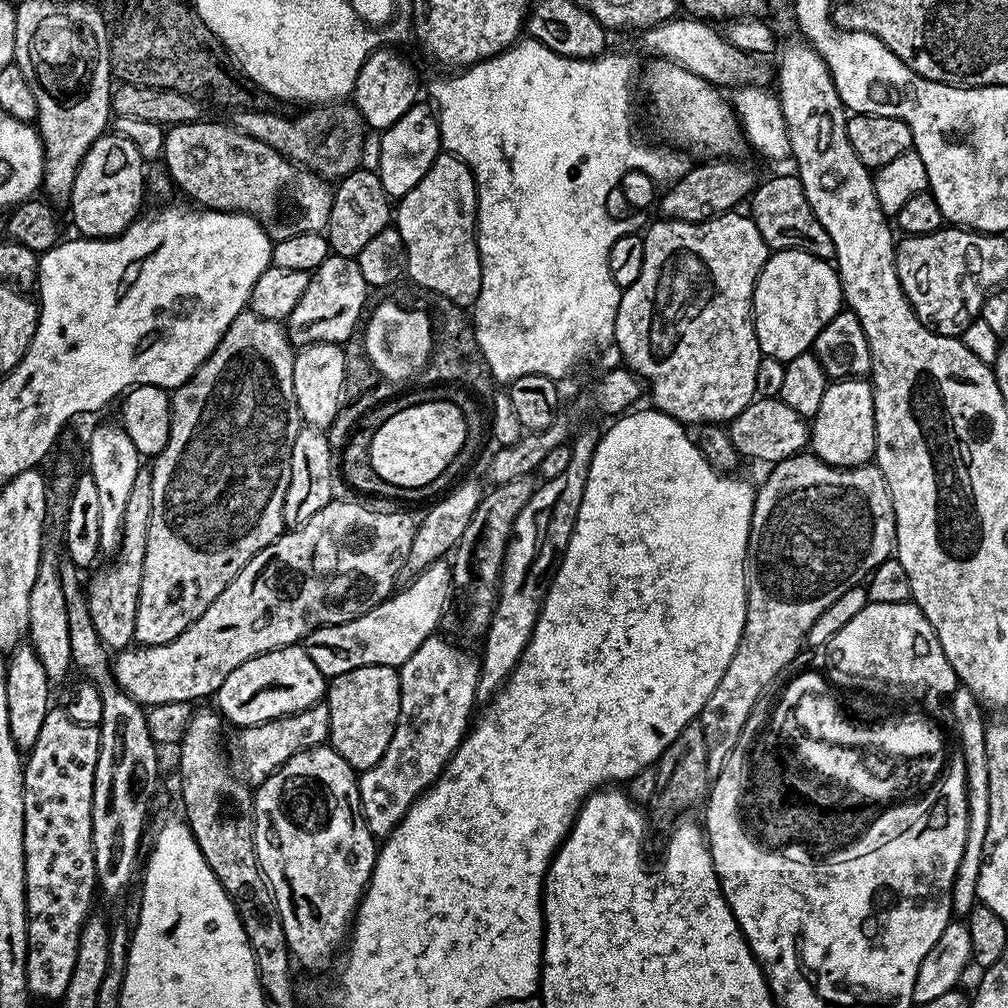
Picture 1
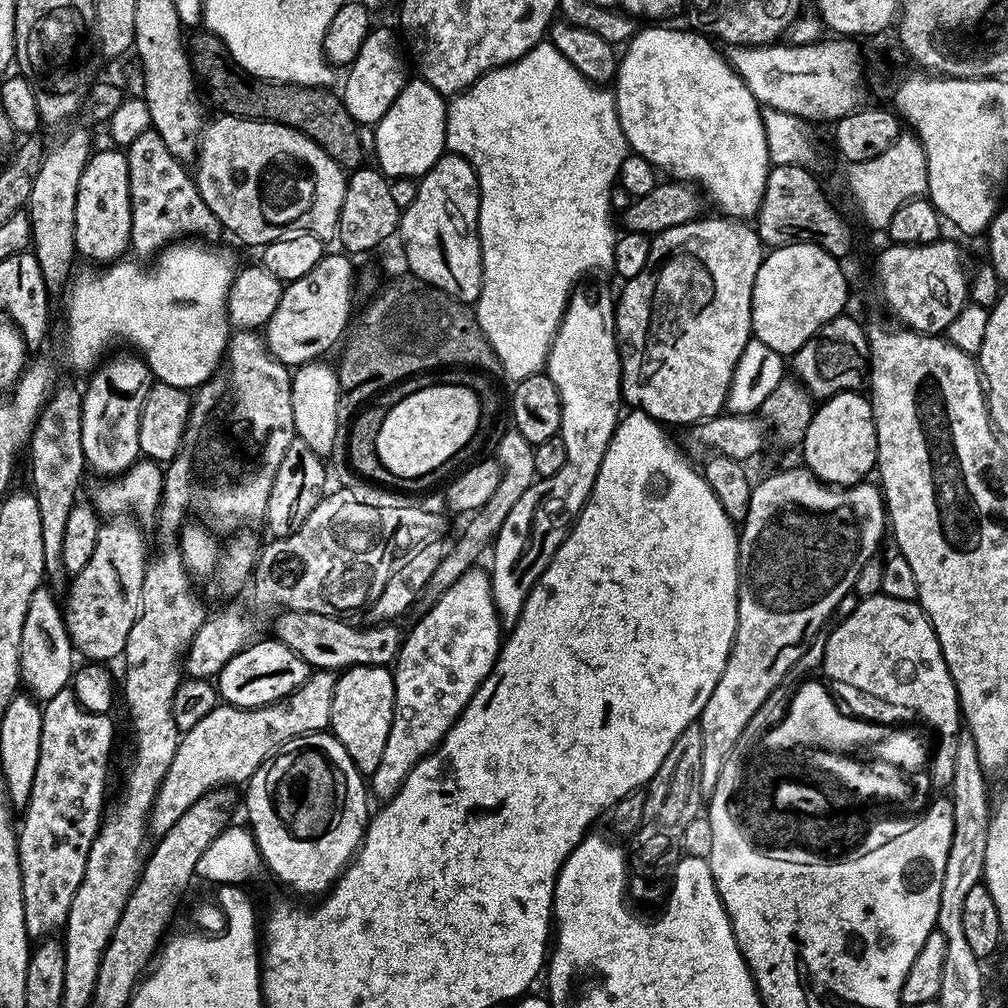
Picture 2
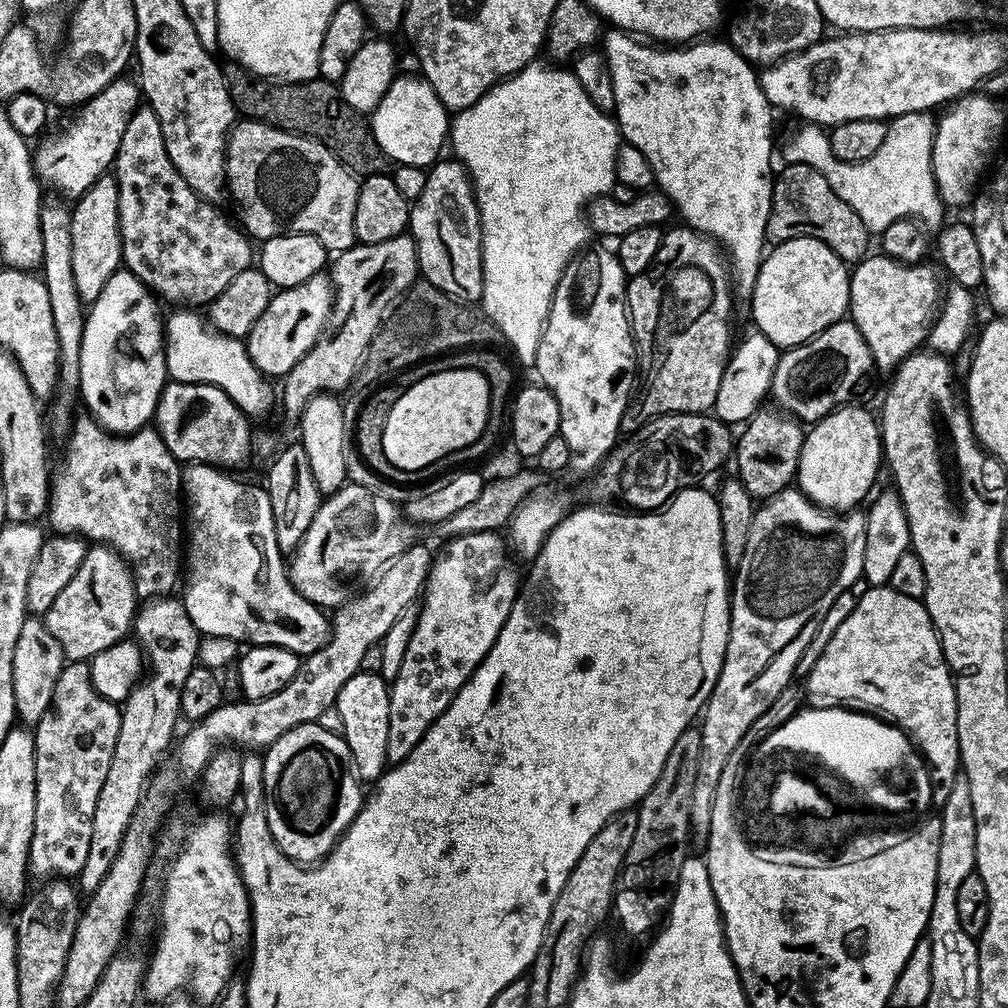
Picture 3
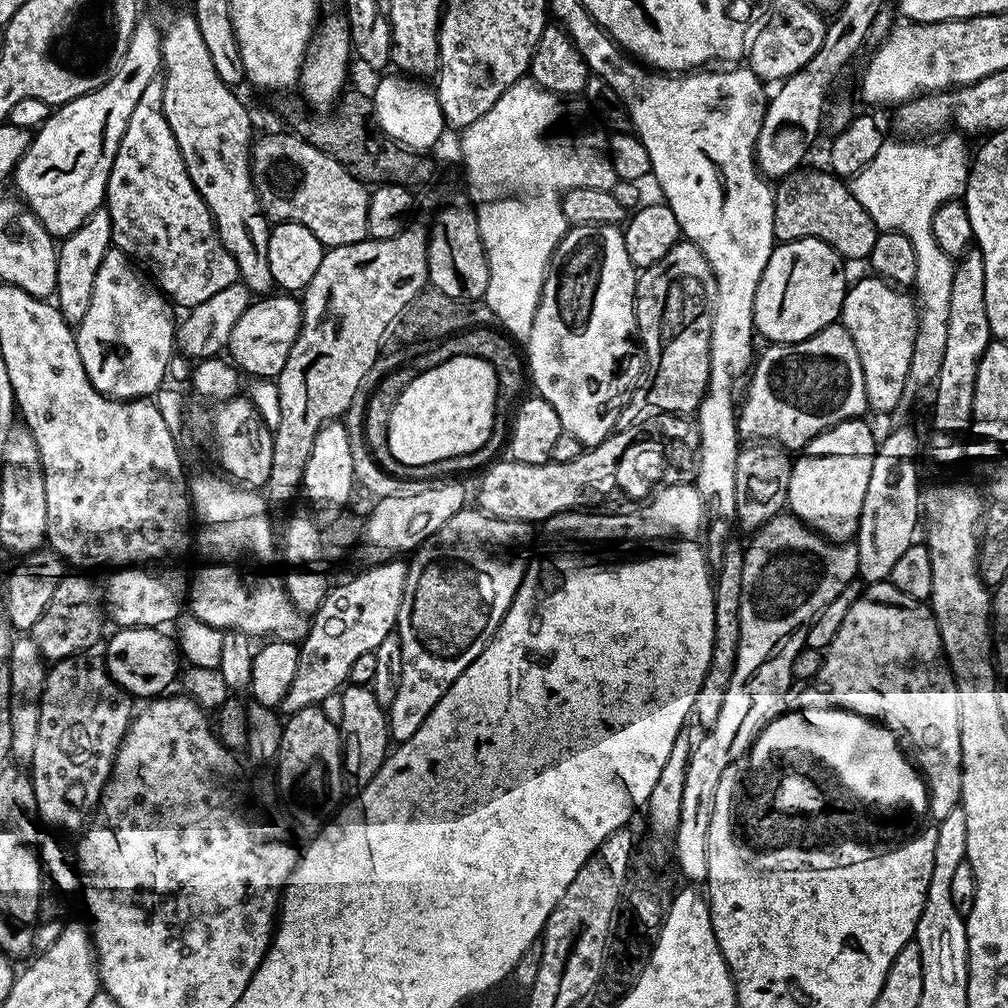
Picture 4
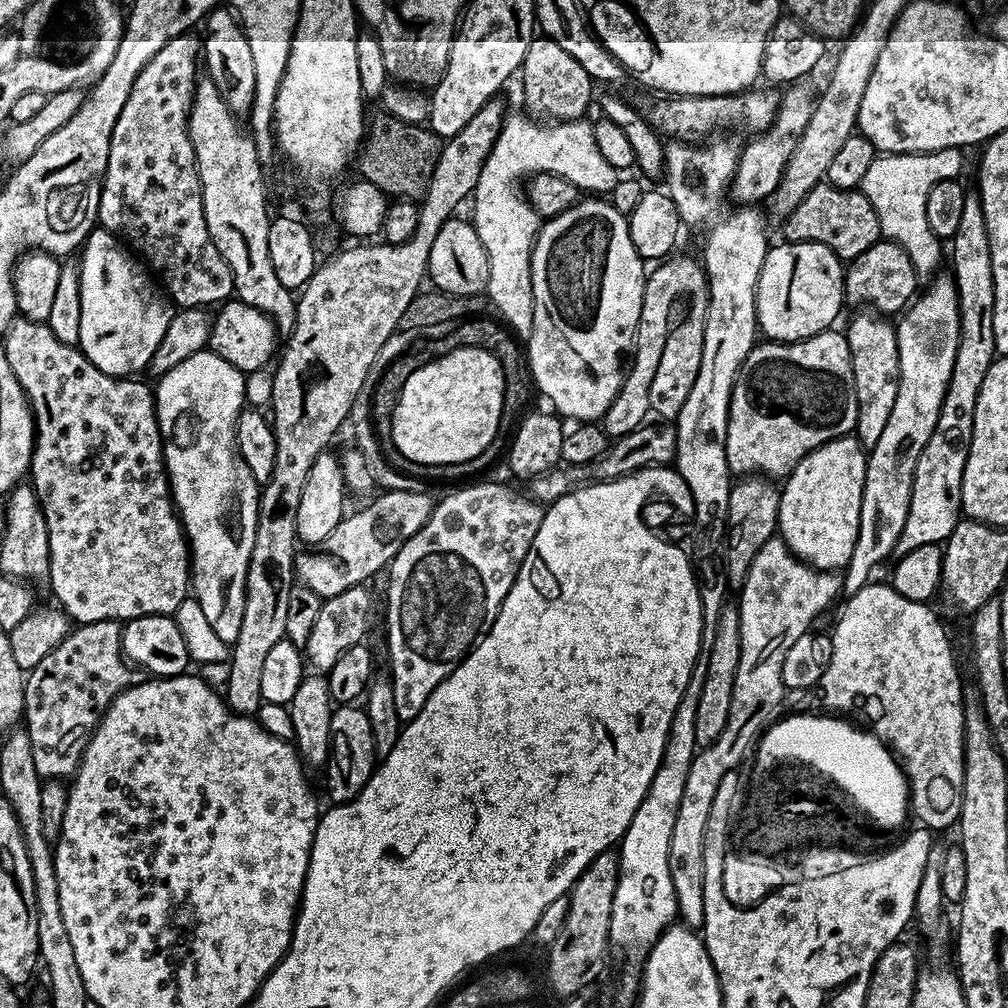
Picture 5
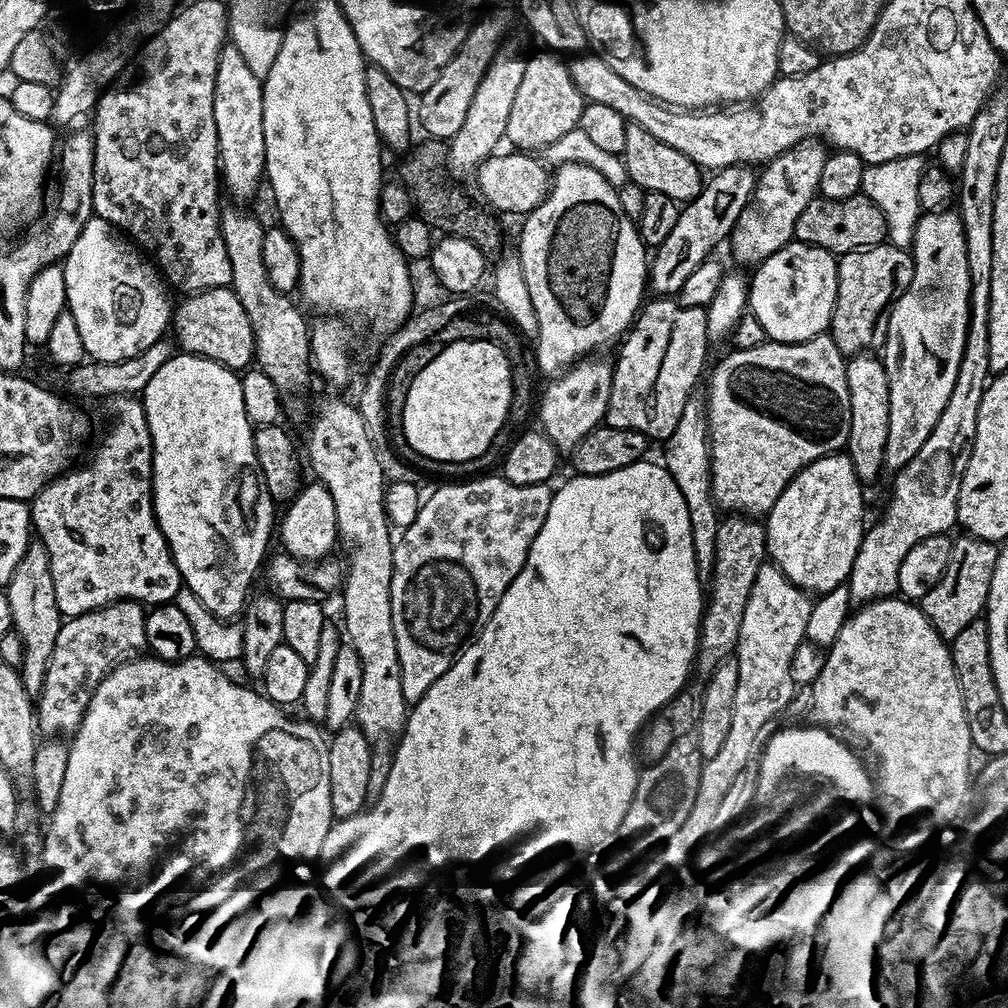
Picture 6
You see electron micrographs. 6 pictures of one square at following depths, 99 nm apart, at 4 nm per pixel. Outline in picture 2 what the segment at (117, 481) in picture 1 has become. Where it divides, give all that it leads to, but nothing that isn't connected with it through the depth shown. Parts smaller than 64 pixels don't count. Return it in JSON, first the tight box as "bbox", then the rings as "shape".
{"bbox":[82,355,154,478],"shape":[[[139,355],[116,356],[113,360],[105,359],[91,373],[92,381],[82,392],[84,409],[82,410],[82,450],[89,469],[92,468],[104,478],[118,476],[128,467],[141,459],[139,448],[139,418],[142,414],[143,403],[146,402],[147,392],[152,388],[154,377],[148,368],[148,364]]]}

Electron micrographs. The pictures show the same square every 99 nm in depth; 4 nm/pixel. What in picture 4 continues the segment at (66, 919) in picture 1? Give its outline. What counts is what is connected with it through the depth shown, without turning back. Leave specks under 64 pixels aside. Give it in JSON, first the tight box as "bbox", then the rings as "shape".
{"bbox":[30,646,134,834],"shape":[[[93,646],[77,656],[55,661],[44,673],[38,743],[30,779],[39,819],[44,819],[52,830],[65,828],[76,834],[89,823],[90,813],[99,803],[104,783],[112,772],[112,751],[119,745],[134,712],[133,697],[109,678],[104,654],[103,647]]]}

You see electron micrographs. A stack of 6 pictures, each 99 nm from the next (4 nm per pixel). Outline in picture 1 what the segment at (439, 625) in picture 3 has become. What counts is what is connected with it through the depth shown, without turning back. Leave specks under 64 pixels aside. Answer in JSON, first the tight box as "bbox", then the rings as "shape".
{"bbox":[358,634,479,838],"shape":[[[439,634],[428,636],[398,671],[400,717],[390,738],[390,746],[377,764],[363,769],[358,776],[360,812],[376,838],[389,836],[398,822],[402,822],[412,803],[439,778],[469,731],[472,707],[478,704],[479,663]]]}

